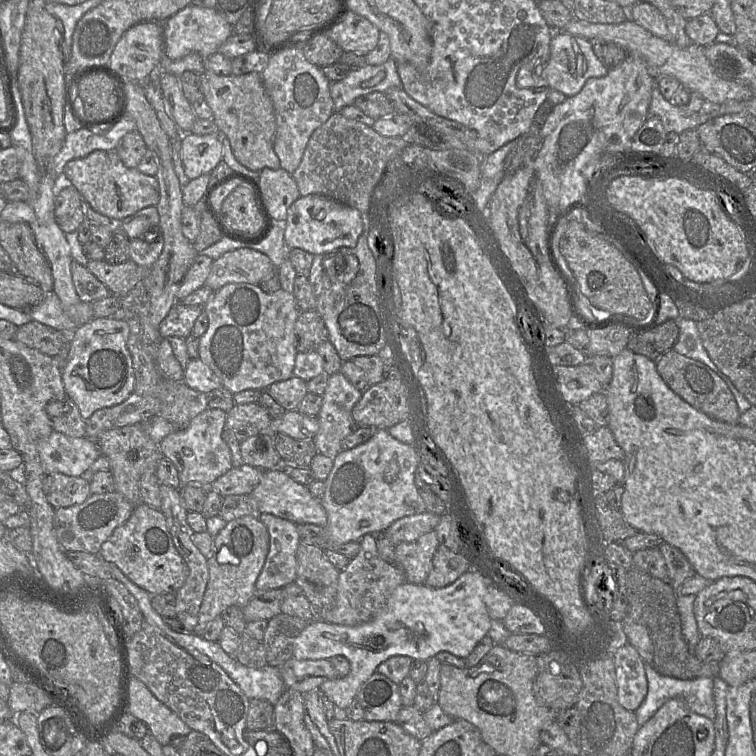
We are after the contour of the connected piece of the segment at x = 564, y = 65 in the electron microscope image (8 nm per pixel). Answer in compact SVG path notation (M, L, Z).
M554 32L550 40L550 57L544 69L550 89L571 97L581 91L588 79L603 77L608 70L595 55L589 40L565 32Z

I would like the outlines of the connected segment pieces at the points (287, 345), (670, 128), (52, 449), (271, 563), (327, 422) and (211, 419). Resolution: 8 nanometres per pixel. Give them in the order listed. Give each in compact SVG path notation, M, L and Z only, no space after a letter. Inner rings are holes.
M229 283L216 290L203 308L209 319L209 327L204 335L200 338L199 358L213 370L213 372L222 381L223 387L228 389L232 394L245 390L265 391L271 384L287 380L294 376L293 369L295 366L296 354L298 353L296 349L295 322L301 311L297 306L293 293L286 292L283 289L280 289L274 293L266 293L257 284Z
M656 80L652 90L649 115L657 116L667 133L674 132L679 135L685 130L695 130L699 125L720 116L719 105L704 101L698 112L683 115L682 109L663 97Z
M53 431L40 445L40 461L46 475L62 473L79 477L102 455L97 443L87 437L73 438Z
M268 513L259 515L259 520L266 526L269 533L269 552L264 566L255 583L256 591L267 591L283 588L293 583L297 575L296 551L301 542L297 525L289 520Z
M341 372L330 375L327 387L322 395L322 406L317 415L319 429L313 438L318 453L335 458L342 451L342 440L358 428L352 418L352 409L361 399L362 392L355 388Z
M208 408L192 419L186 428L179 429L162 440L162 455L176 466L181 485L210 487L216 479L232 469L231 450L222 438L226 421L226 412Z

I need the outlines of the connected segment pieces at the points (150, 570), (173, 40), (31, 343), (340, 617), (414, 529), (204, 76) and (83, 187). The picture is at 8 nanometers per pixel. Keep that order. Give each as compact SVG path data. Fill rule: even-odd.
M144 503L135 506L129 519L114 530L102 544L99 555L104 561L115 564L131 582L150 595L176 593L188 576L188 567L175 548L165 516L160 509L154 509Z
M189 4L163 22L164 57L178 60L190 53L198 53L203 59L216 53L232 35L232 25L213 9Z
M30 321L17 328L15 340L45 355L54 357L62 351L65 335L62 331L40 322Z
M366 534L359 541L358 554L339 573L336 604L324 617L325 622L356 626L375 617L396 587L406 582L403 570L384 561L378 554L376 534Z
M426 511L406 516L393 522L382 533L394 545L413 542L421 535L433 531L440 521L440 516Z
M205 71L201 74L203 97L213 113L219 135L226 136L237 161L252 171L281 168L274 151L276 119L271 99L262 82L261 74L222 76Z
M96 150L86 157L67 162L63 182L73 185L81 197L97 212L116 220L123 220L138 211L156 206L159 186L155 176L146 175L137 168L126 167L115 150Z

